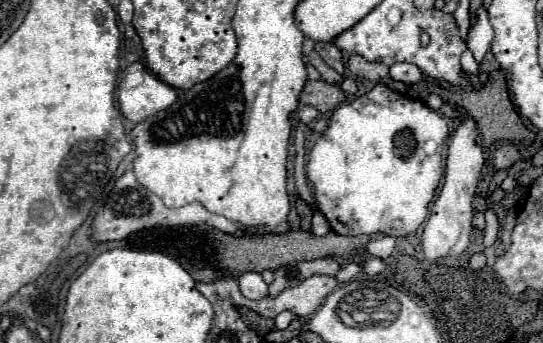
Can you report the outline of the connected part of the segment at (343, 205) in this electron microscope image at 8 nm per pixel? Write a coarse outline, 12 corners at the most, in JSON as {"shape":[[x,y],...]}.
{"shape":[[376,84],[308,156],[338,234],[426,220],[450,128]]}

